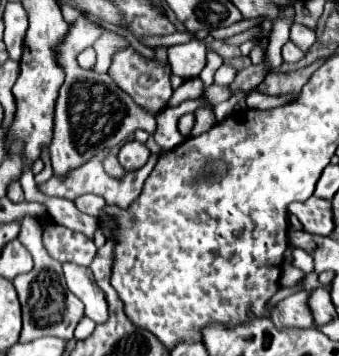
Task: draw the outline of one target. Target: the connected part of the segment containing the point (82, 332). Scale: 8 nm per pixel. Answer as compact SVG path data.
M83 317L83 319L79 321L77 329L75 329L75 337L77 337L77 339L85 339L85 337L91 335L93 329L95 329L95 323L89 321L89 317Z

